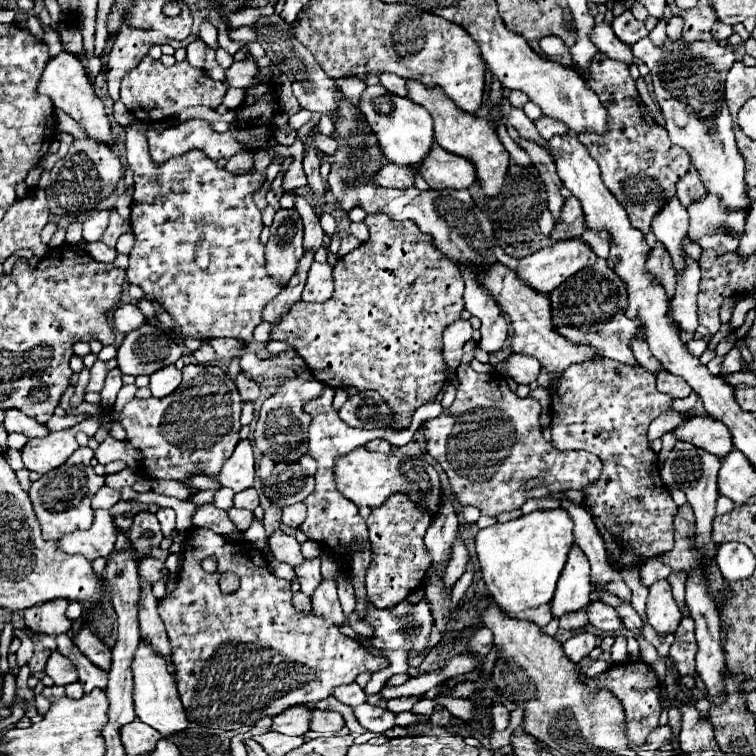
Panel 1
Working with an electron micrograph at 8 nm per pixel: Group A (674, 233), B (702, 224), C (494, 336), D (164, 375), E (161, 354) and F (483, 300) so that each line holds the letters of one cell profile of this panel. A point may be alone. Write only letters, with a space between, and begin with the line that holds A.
A
B
C F
D
E

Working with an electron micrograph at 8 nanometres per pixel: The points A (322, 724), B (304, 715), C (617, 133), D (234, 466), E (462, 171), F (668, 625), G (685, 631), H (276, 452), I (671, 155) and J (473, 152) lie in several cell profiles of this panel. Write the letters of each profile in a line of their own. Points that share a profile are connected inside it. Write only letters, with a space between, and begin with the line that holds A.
A
B
C I
D
E
F
G
H
J

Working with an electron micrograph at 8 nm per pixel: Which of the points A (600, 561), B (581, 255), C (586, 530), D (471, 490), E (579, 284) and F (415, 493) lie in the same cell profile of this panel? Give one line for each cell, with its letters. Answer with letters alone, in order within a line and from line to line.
A C
B
D
E
F

